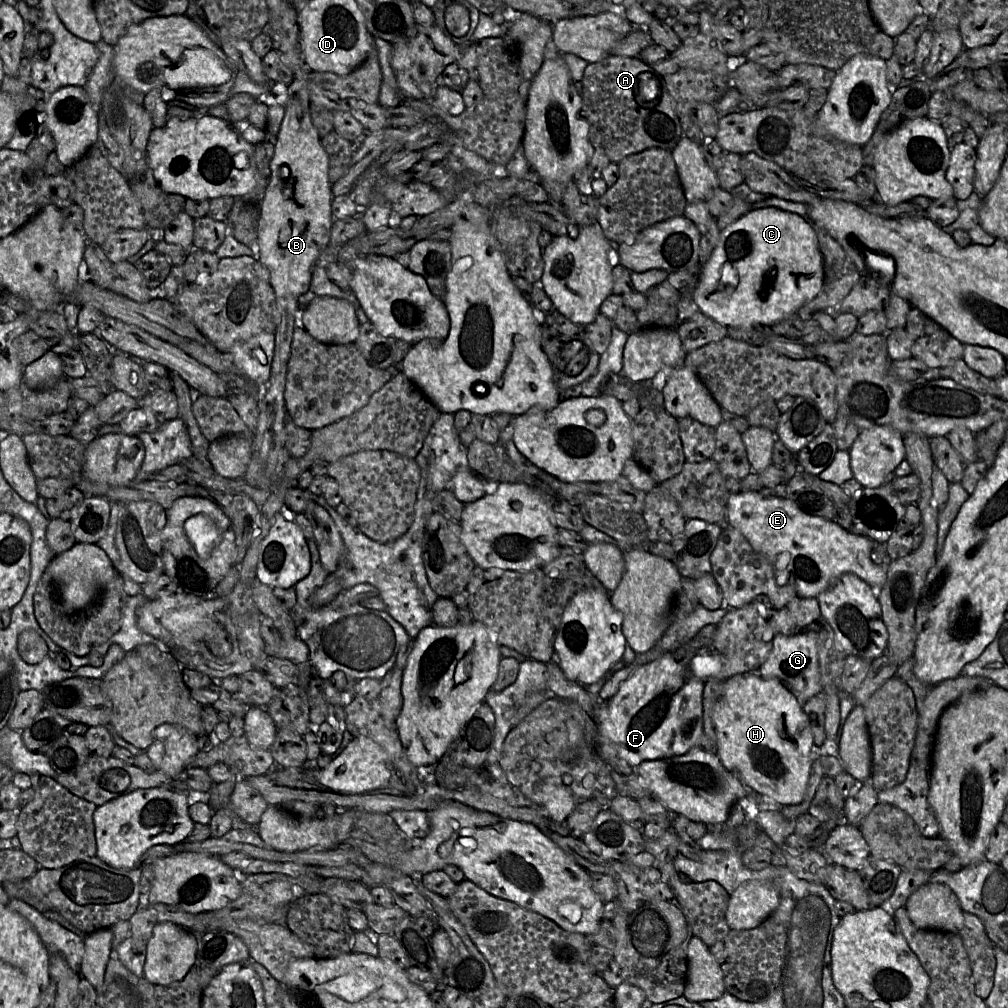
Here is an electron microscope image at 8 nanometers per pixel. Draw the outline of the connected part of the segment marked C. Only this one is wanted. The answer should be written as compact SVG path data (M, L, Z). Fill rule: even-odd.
M776 207L750 209L746 214L736 219L720 232L720 237L716 247L709 259L701 267L699 281L693 291L693 299L705 315L726 327L750 326L752 324L769 325L785 317L797 314L798 310L804 304L812 300L819 293L823 286L823 279L823 260L818 245L817 235L812 223L807 219L807 217L800 216L793 212L784 211Z

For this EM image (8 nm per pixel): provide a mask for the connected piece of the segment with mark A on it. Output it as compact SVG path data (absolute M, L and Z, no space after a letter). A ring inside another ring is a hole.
M610 54L600 61L588 63L581 82L581 98L584 116L589 126L589 141L594 149L602 149L611 162L618 163L628 155L650 148L672 151L684 136L681 121L668 92L664 76L638 57Z

